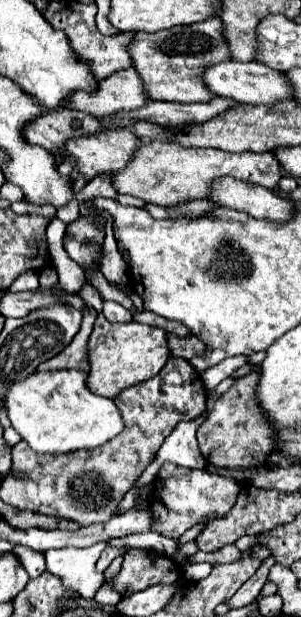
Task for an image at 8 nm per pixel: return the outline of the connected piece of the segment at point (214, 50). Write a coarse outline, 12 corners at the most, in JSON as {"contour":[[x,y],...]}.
{"contour":[[221,19],[137,33],[153,101],[207,103],[209,65],[231,61]]}

